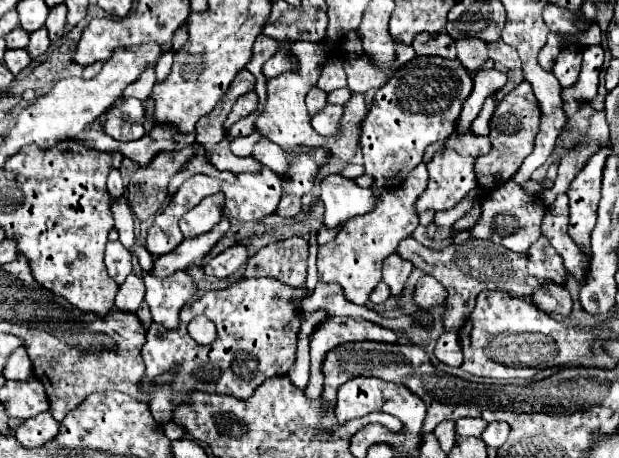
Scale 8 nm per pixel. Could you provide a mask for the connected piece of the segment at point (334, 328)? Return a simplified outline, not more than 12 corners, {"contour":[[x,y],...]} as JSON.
{"contour":[[330,317],[310,339],[310,385],[322,391],[322,357],[344,341],[398,343],[392,329],[354,317]]}

